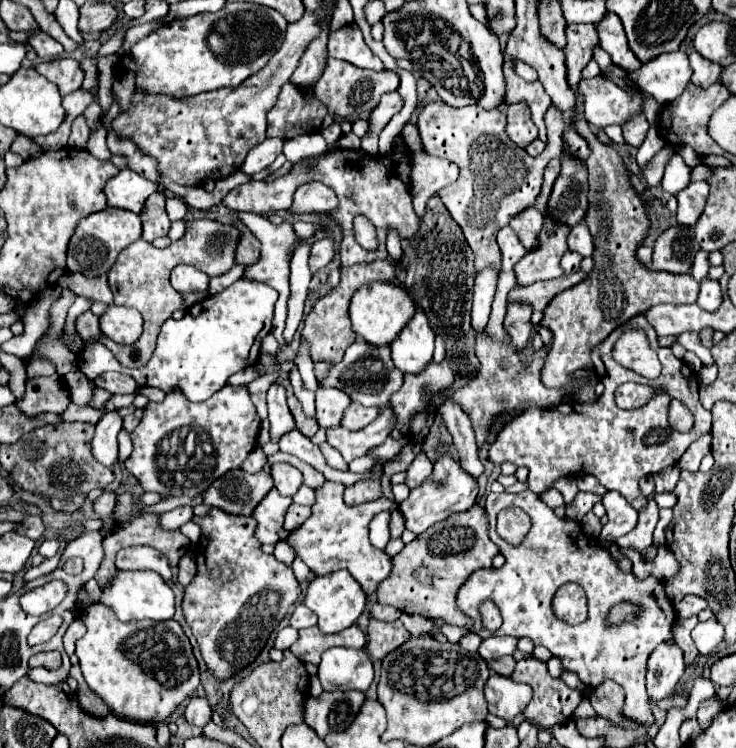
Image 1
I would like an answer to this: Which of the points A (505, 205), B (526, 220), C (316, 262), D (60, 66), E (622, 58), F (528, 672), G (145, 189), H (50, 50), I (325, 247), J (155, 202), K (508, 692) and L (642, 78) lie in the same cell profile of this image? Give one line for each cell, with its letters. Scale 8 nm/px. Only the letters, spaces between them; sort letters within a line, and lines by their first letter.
A
B
C I
D
E
F
G
H
J
K
L

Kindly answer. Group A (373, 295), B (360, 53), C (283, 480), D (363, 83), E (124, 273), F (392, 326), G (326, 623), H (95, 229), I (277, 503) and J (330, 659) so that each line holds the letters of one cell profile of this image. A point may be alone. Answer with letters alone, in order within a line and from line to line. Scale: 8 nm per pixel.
A F
B
C
D
E
G
H
I
J

